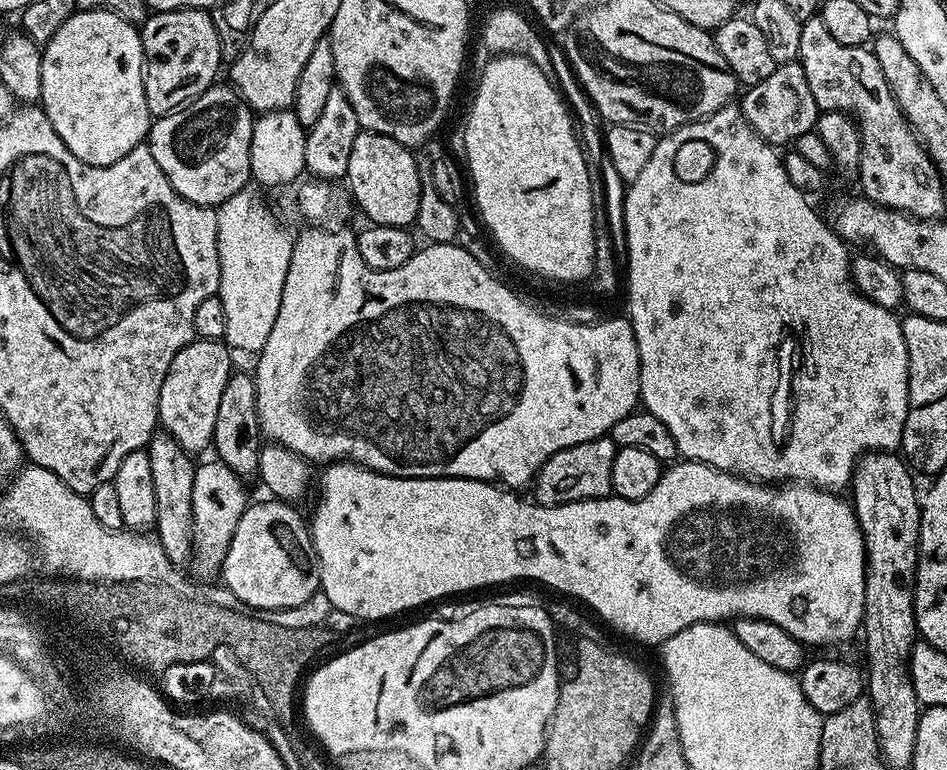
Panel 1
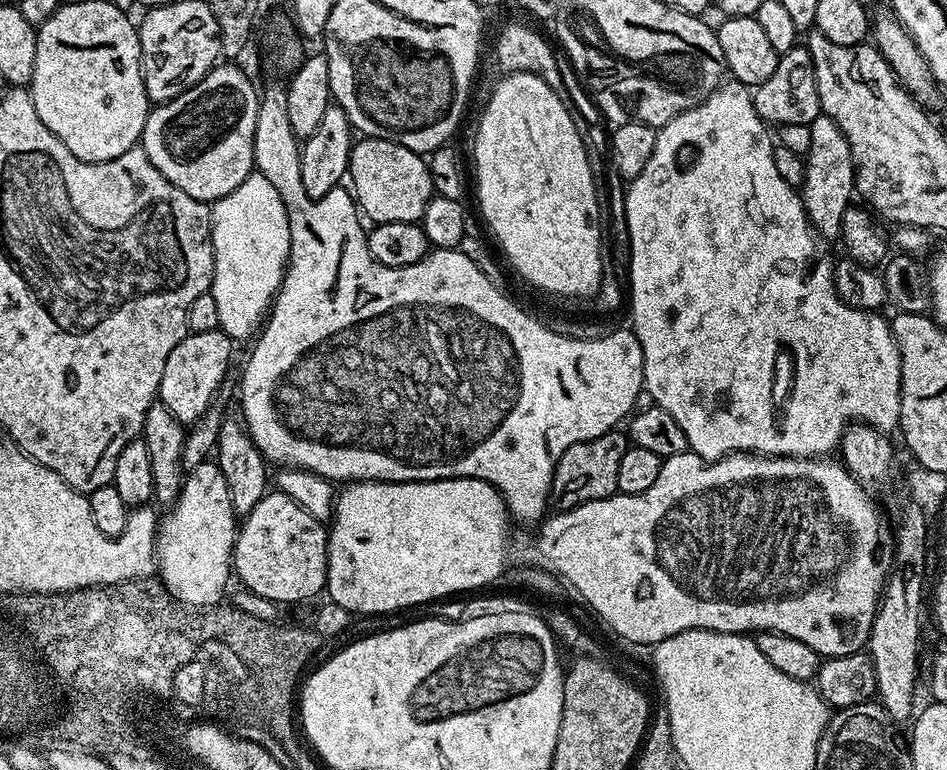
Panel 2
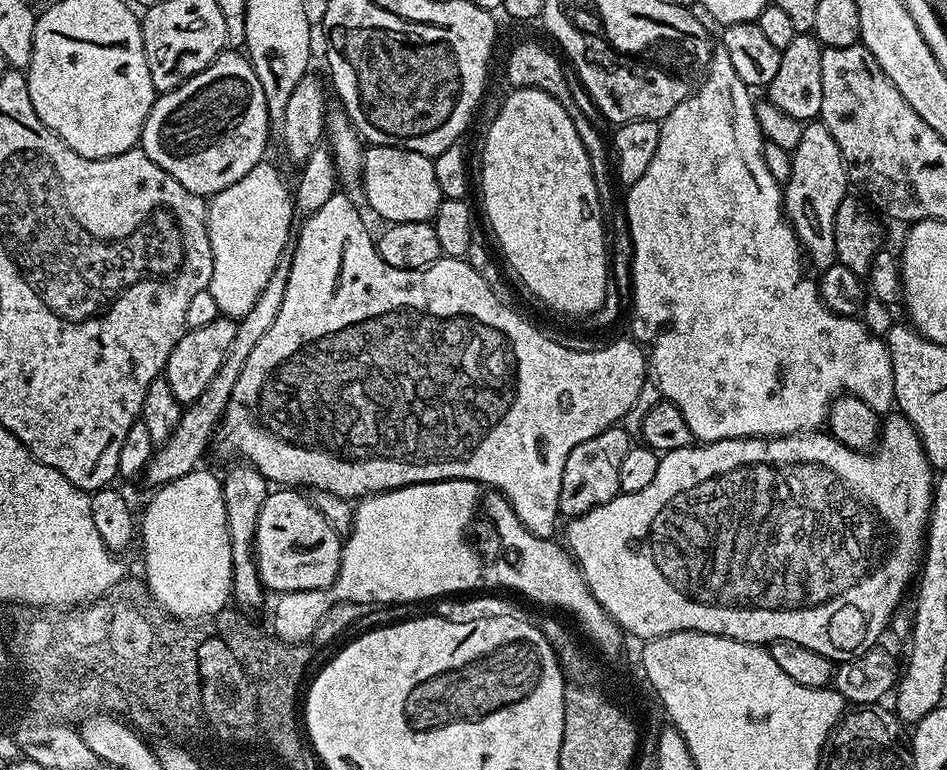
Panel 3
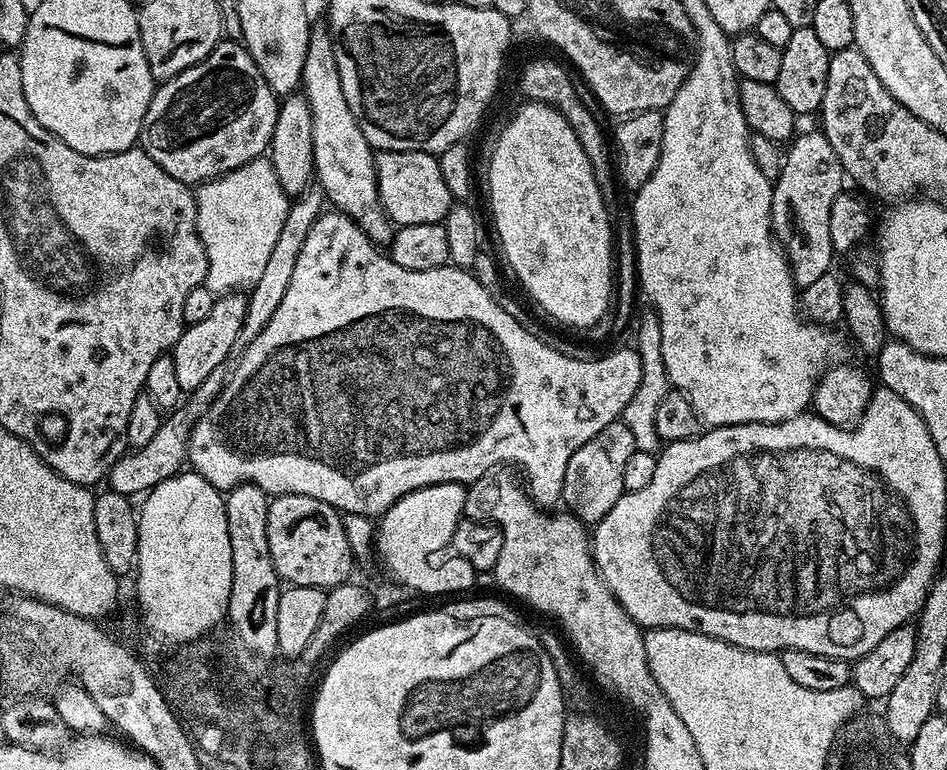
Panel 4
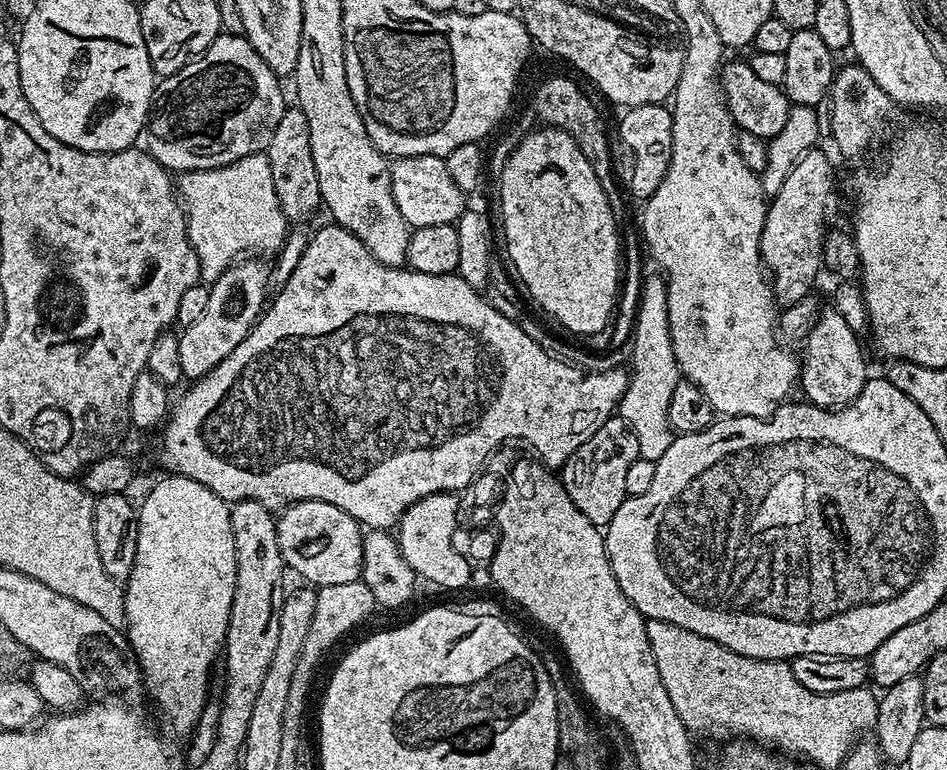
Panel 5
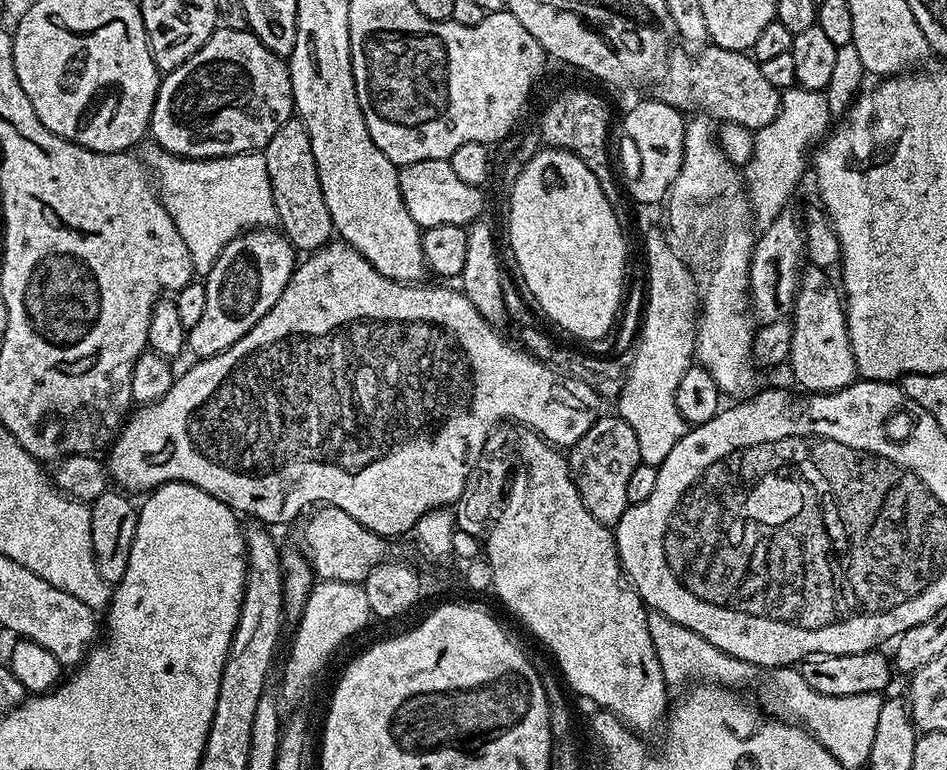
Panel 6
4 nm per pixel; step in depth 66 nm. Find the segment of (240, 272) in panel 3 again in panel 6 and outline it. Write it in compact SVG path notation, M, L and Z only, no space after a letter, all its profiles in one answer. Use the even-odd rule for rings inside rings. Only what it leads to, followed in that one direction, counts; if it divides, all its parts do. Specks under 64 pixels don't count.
M159 146L151 147L142 152L142 159L150 169L154 187L164 203L164 209L170 214L170 218L174 218L174 226L178 226L178 234L182 234L186 250L190 250L192 270L197 277L207 278L214 262L218 262L218 254L222 254L222 250L234 238L252 229L267 229L277 223L274 194L270 190L270 174L266 170L263 151L219 156L209 160L191 160L185 156L170 154Z

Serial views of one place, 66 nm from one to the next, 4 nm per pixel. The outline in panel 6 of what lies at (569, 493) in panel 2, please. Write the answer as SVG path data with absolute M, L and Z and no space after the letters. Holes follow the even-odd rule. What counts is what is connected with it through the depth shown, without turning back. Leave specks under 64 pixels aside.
M604 414L597 418L594 426L590 426L590 430L586 430L586 434L582 434L582 438L572 445L567 457L568 469L582 498L582 506L586 506L598 522L615 526L630 506L626 498L626 485L630 482L630 474L634 474L641 462L634 430L630 430L619 414L611 415Z

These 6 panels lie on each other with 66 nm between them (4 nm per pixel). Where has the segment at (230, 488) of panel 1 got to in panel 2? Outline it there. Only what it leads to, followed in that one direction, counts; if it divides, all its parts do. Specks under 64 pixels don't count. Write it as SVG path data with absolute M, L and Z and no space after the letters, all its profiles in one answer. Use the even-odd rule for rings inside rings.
M215 462L191 469L175 504L163 513L156 533L158 576L168 593L177 600L201 610L216 606L229 591L228 575L233 575L233 548L236 544L238 517L230 506L230 490L222 470Z

